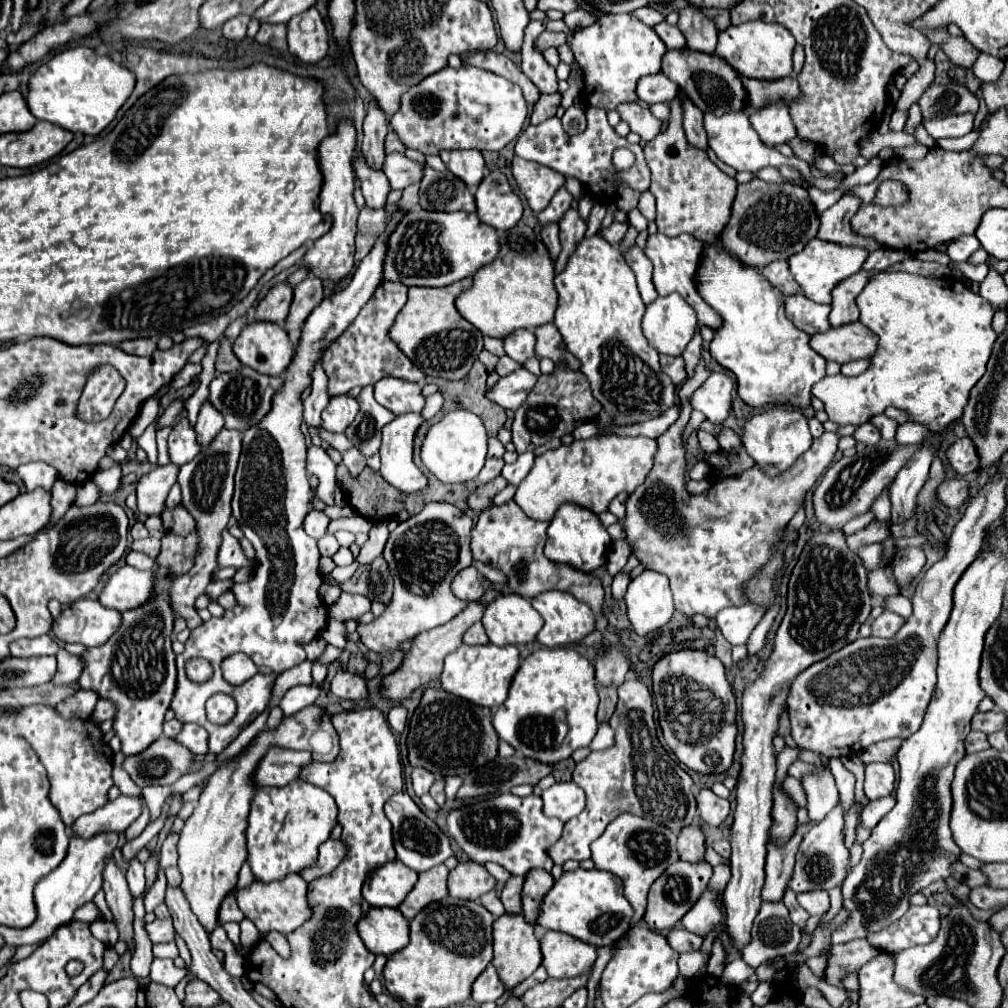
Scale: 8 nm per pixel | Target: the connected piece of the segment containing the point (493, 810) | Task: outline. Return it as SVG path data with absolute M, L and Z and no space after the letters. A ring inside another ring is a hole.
M501 794L497 798L453 810L447 818L447 830L473 862L485 864L491 860L501 864L509 874L525 876L533 868L551 872L553 860L549 856L549 848L559 840L563 822L543 814L541 796L531 794L527 798L519 798L513 794Z

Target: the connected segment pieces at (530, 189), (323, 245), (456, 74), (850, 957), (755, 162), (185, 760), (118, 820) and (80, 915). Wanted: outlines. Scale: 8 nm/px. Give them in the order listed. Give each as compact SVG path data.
M513 156L511 174L535 214L549 204L551 194L555 194L555 188L559 188L559 184L565 184L565 178L559 172L543 164L523 160L519 156Z
M343 118L337 124L335 132L331 136L327 136L319 144L319 150L317 150L319 168L323 174L323 186L321 186L321 194L319 194L319 212L331 216L331 228L327 234L323 234L321 238L315 240L315 246L307 252L307 256L303 260L307 260L307 266L321 280L337 282L337 280L345 278L353 268L353 254L355 254L353 240L355 240L355 224L357 224L357 216L359 216L359 208L355 206L355 200L353 200L353 190L355 190L357 182L355 182L351 160L353 160L355 148L357 148L355 124L351 118Z
M463 64L459 68L445 66L441 72L435 72L427 78L423 78L419 84L411 86L403 96L399 110L391 116L389 124L393 132L399 136L399 140L413 150L419 150L421 154L439 154L441 150L469 150L475 148L479 152L483 150L503 150L511 140L517 138L517 134L523 128L523 122L527 118L527 104L521 94L521 88L503 76L497 76L489 70Z
M851 940L831 948L831 958L825 968L825 982L841 988L841 978L847 974L857 974L869 960L873 960L879 952L869 946L865 940Z
M707 112L705 114L705 130L707 130L707 138L709 138L709 146L715 150L715 154L719 156L719 160L723 160L725 164L733 166L737 172L751 172L751 174L757 174L761 168L767 168L767 166L782 166L788 164L796 168L802 178L819 188L819 190L835 190L839 184L841 184L841 178L829 178L829 176L823 176L820 178L813 178L811 175L810 165L805 161L796 157L786 157L765 146L759 138L759 134L751 128L751 122L747 118L745 112L729 112L727 116L715 116L713 112Z
M161 736L141 754L125 756L123 770L139 788L145 788L151 784L173 784L189 770L191 764L193 754L187 752L187 748L175 744L175 740L167 736Z
M119 796L117 800L107 802L103 808L75 820L71 826L71 836L91 838L97 832L123 832L139 814L141 800L137 796Z
M93 902L87 903L87 905L83 905L81 908L78 908L74 915L73 915L73 921L81 921L81 922L87 922L92 923L96 921L100 916L100 910L97 908L97 906Z

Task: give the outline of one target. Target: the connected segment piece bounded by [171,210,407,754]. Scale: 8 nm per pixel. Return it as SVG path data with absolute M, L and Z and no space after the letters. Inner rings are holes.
M397 210L387 218L385 232L377 238L371 252L355 268L349 286L323 298L323 302L305 320L297 356L283 374L283 392L275 396L275 404L267 414L267 420L261 420L255 428L243 432L243 450L235 474L233 516L255 548L257 566L249 582L233 584L231 592L235 594L237 604L231 610L225 610L221 618L209 618L191 632L189 640L185 642L185 650L177 656L177 688L171 700L171 710L179 722L195 722L209 732L209 754L219 754L225 750L239 736L239 732L265 710L275 678L283 670L293 668L305 660L303 644L309 644L327 622L327 608L317 594L321 586L317 542L303 530L303 516L313 510L311 500L315 494L309 486L305 470L307 446L299 430L303 420L303 404L299 396L311 384L309 370L315 366L315 360L319 360L321 350L327 348L355 320L363 304L371 298L383 280L383 260L387 254L389 236L405 214L407 210ZM237 652L245 652L255 662L255 666L265 666L271 672L259 672L241 686L229 684L221 676L221 662ZM193 656L203 656L213 664L215 672L209 682L197 684L187 678L185 662ZM217 692L233 696L237 704L237 714L227 724L213 724L205 716L205 700Z

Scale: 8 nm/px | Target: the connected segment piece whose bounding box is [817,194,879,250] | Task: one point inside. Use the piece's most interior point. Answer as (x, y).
(835, 227)

